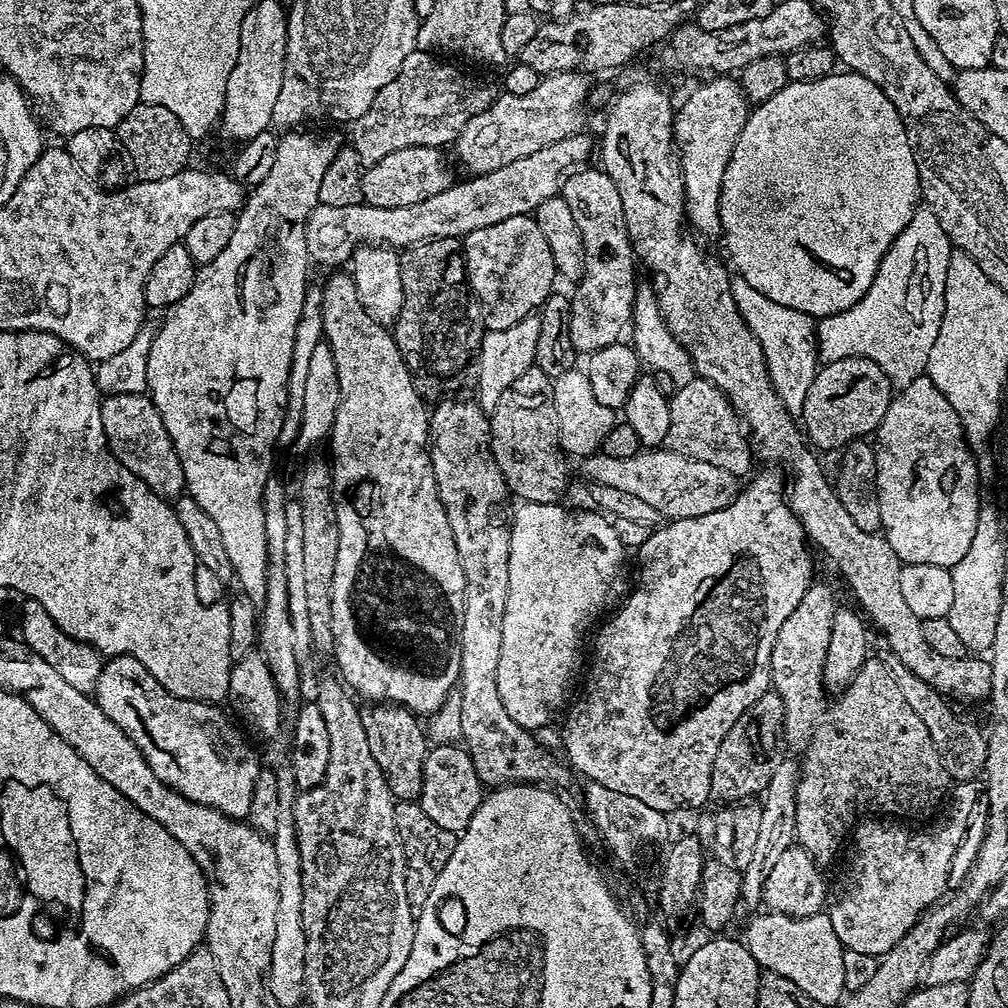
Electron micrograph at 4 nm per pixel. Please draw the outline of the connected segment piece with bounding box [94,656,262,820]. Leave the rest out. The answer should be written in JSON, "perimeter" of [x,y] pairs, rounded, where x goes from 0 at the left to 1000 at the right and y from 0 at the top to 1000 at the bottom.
{"perimeter":[[[112,651],[102,656],[99,668],[95,674],[93,688],[95,699],[97,699],[137,740],[137,744],[145,752],[149,764],[162,778],[169,780],[177,788],[184,790],[188,796],[196,796],[200,800],[208,800],[216,803],[233,813],[242,813],[248,808],[248,795],[252,792],[252,775],[260,761],[260,755],[254,751],[252,743],[246,739],[246,734],[230,719],[231,711],[221,706],[218,700],[204,694],[186,694],[169,688],[137,657],[132,651]]]}

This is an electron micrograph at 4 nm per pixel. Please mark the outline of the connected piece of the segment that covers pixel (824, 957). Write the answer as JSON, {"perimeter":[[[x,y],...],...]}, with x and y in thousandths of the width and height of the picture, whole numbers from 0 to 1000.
{"perimeter":[[[759,904],[757,908],[750,913],[750,937],[748,936],[750,953],[755,961],[784,970],[788,978],[792,978],[805,990],[807,997],[832,997],[839,984],[835,970],[835,946],[838,939],[833,936],[831,927],[827,927],[827,919],[823,919],[820,907],[813,905],[807,909],[781,909],[775,905]]]}

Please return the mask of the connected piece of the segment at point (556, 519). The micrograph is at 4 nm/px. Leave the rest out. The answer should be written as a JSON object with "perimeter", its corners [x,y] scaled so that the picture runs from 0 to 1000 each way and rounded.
{"perimeter":[[[520,498],[508,509],[506,585],[502,589],[502,609],[498,609],[498,645],[494,649],[492,676],[494,692],[498,692],[502,708],[506,708],[514,720],[525,724],[543,720],[544,702],[561,701],[560,693],[571,675],[575,654],[581,651],[579,630],[586,628],[596,612],[620,594],[624,582],[623,560],[619,557],[621,545],[613,534],[610,519],[594,507],[570,508],[560,502],[556,498]]]}

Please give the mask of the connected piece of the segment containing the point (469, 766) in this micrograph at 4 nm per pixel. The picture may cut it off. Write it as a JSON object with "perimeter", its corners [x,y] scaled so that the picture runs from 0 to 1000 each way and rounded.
{"perimeter":[[[455,737],[426,741],[419,764],[419,788],[415,797],[428,813],[438,819],[438,823],[453,827],[461,825],[481,789],[481,779],[476,777],[474,764],[470,764],[470,756],[463,742]]]}

